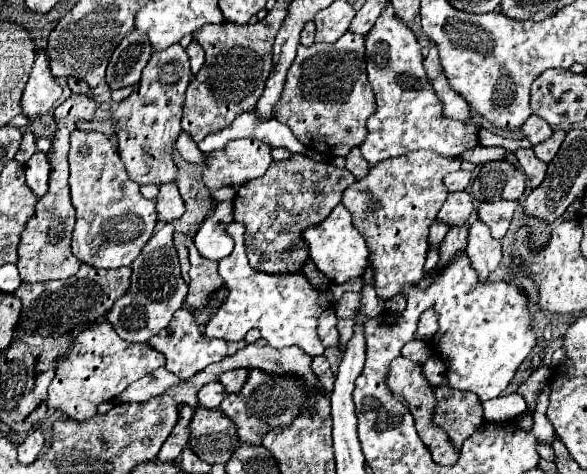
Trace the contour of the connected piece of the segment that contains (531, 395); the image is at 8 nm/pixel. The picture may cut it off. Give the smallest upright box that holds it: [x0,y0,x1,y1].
[519,365,551,411]

